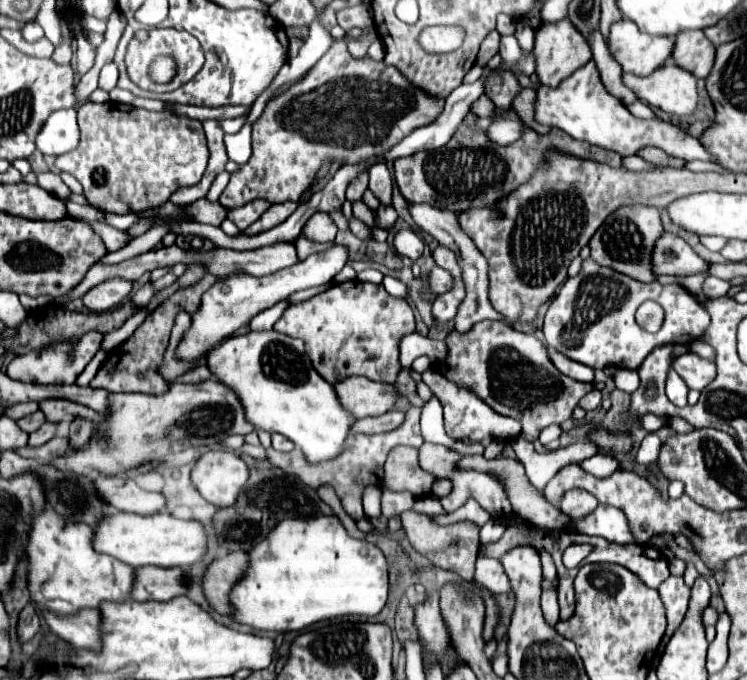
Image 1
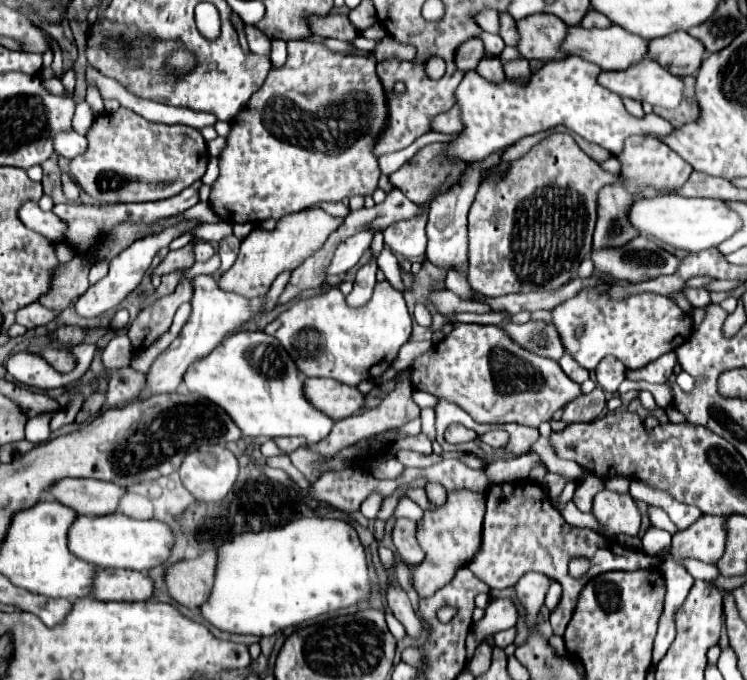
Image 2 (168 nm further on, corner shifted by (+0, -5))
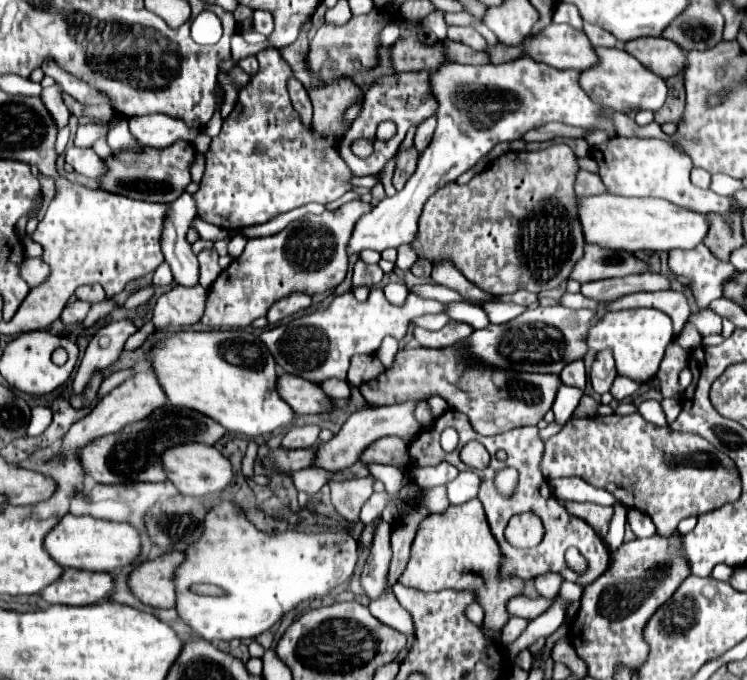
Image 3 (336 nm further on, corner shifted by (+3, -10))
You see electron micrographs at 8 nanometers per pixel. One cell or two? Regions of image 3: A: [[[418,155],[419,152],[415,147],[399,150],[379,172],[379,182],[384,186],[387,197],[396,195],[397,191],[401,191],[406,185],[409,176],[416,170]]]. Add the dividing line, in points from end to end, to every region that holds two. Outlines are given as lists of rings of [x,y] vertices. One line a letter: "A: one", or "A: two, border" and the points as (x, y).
A: two, border (395, 156), (395, 167), (391, 182), (397, 190)

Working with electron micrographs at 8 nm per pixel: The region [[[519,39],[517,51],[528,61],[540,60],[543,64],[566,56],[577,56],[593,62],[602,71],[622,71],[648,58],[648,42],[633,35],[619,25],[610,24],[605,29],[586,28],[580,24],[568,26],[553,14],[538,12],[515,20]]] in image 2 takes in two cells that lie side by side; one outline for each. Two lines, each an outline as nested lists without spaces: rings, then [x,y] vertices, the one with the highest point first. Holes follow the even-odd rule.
[[[538,12],[523,17],[521,20],[515,20],[519,39],[517,42],[517,51],[528,61],[540,60],[543,64],[554,60],[560,60],[566,57],[562,53],[560,45],[564,41],[565,34],[568,32],[568,25],[561,21],[559,17],[553,14]]]
[[[580,24],[568,26],[564,41],[560,45],[566,56],[577,56],[585,61],[593,62],[602,71],[622,71],[631,65],[638,64],[648,58],[648,42],[639,35],[633,35],[619,25],[610,24],[605,29],[586,28]]]

